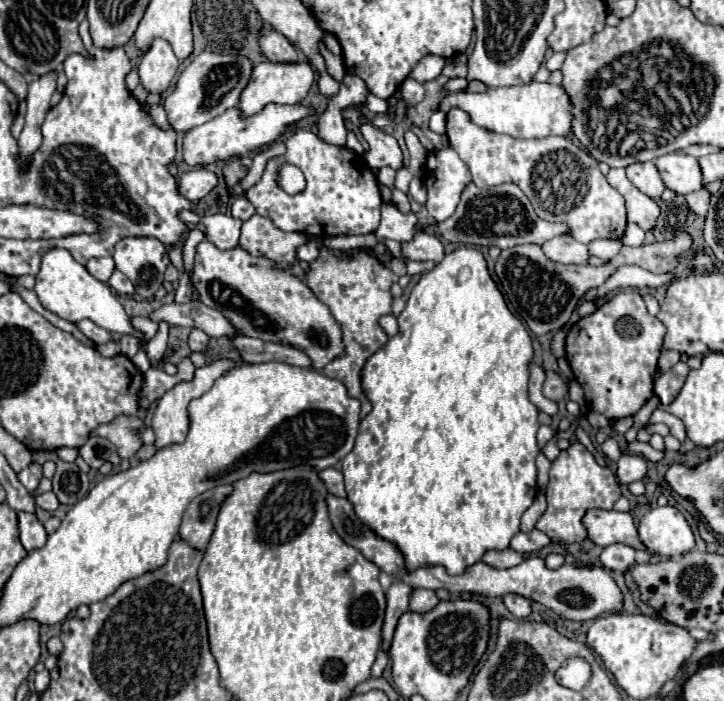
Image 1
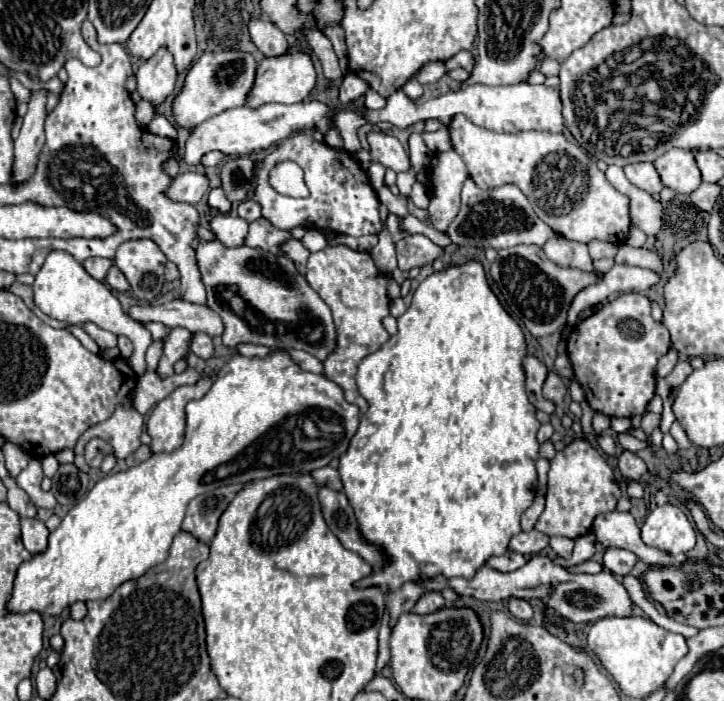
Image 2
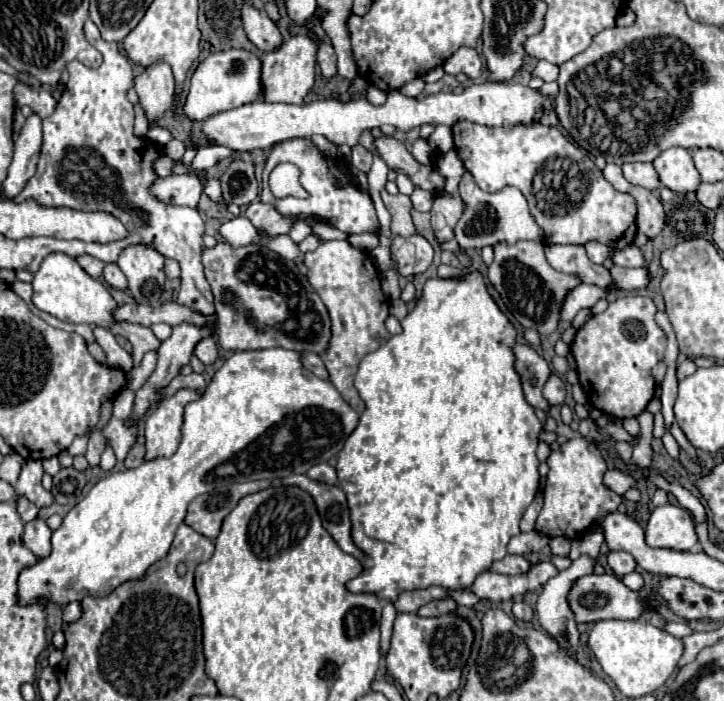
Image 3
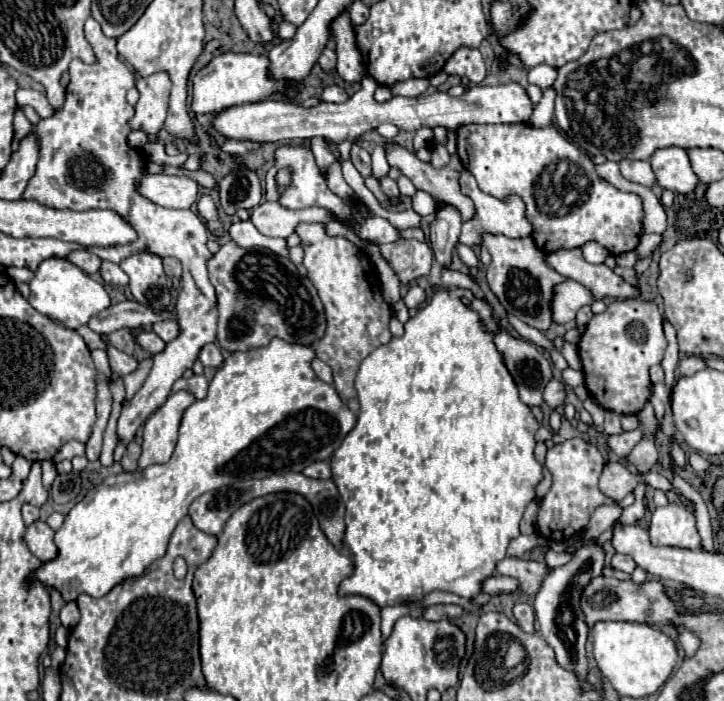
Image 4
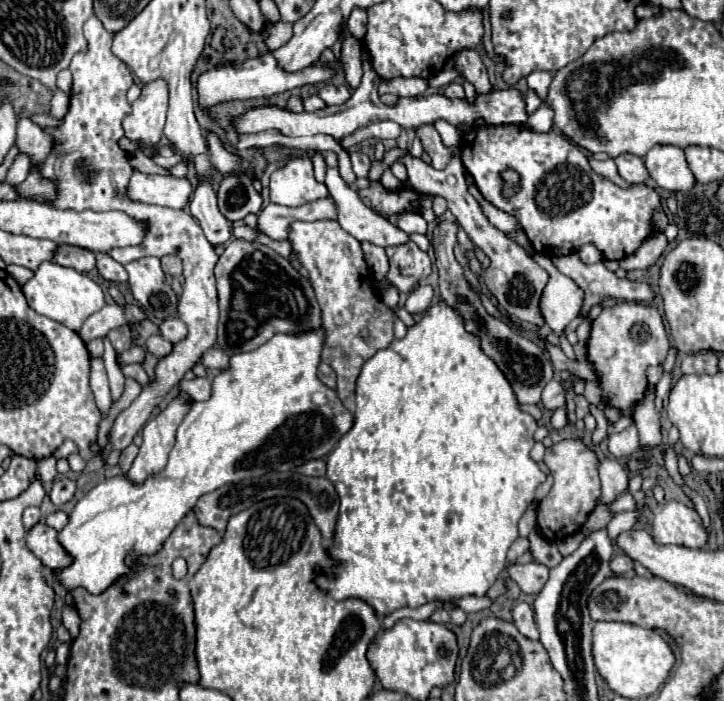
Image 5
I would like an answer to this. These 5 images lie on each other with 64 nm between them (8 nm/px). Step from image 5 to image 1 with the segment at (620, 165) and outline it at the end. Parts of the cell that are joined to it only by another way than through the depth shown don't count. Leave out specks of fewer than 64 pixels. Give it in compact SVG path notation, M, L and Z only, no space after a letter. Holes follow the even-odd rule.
M638 162L638 164L630 164L626 168L626 176L628 180L644 194L648 194L650 198L658 200L660 194L664 192L664 182L654 166L654 162Z

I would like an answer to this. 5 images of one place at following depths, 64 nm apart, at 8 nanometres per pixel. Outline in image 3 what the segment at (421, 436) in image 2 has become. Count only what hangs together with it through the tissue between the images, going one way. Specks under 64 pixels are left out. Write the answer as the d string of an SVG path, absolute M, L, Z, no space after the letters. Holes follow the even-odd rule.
M472 272L462 280L428 280L424 284L424 292L416 302L414 310L402 320L402 334L392 336L384 346L370 352L358 366L354 386L360 390L360 398L364 400L364 412L360 414L360 422L356 430L344 442L344 448L336 456L336 474L338 486L344 490L350 520L352 520L352 542L362 550L366 560L362 562L362 574L348 580L346 588L350 592L368 592L378 596L378 600L396 602L396 598L406 590L422 590L430 586L440 586L446 590L468 590L476 576L490 570L494 560L502 560L506 556L508 540L520 534L520 518L528 504L534 500L540 474L538 474L538 432L542 430L542 422L536 418L534 408L524 400L520 378L514 370L514 354L512 344L516 342L516 330L508 322L508 318L498 310L496 302L490 298L482 276Z

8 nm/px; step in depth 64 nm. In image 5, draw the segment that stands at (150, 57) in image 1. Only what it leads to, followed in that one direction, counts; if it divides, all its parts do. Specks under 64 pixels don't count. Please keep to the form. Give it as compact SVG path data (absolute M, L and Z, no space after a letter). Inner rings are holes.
M154 80L142 86L142 94L132 102L132 112L124 116L124 136L136 142L140 148L154 148L164 130L168 110L168 84Z

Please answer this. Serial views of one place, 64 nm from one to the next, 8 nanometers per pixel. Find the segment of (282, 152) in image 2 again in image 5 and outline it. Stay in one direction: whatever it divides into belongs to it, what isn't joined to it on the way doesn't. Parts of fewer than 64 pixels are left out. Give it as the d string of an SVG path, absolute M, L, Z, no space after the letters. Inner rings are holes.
M306 156L290 158L288 164L270 178L270 198L276 204L302 206L324 196L328 196L328 190L314 180L312 162Z

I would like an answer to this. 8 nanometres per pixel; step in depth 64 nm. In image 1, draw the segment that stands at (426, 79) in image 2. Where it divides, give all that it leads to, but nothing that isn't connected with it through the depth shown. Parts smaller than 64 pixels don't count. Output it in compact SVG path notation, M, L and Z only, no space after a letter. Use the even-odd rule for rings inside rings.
M424 56L420 62L418 62L418 66L412 70L412 78L416 80L416 82L420 82L420 84L424 84L424 82L430 82L430 80L434 80L434 78L438 78L440 74L442 74L442 68L446 66L446 60L444 58L440 58L440 56Z

